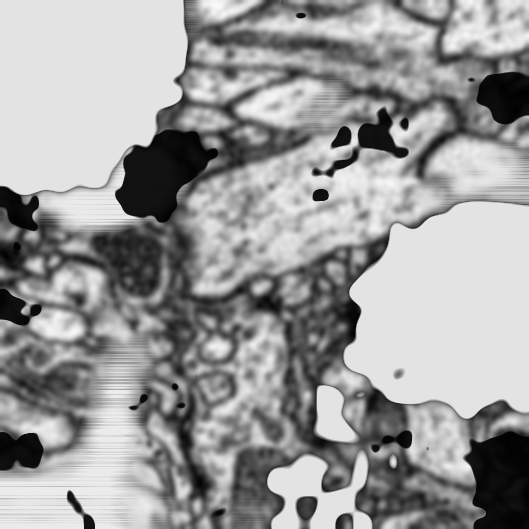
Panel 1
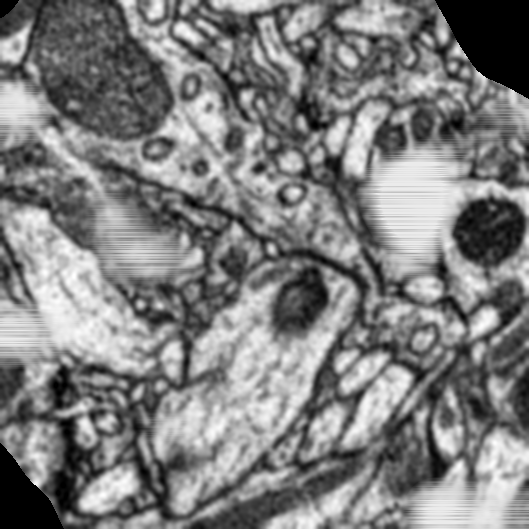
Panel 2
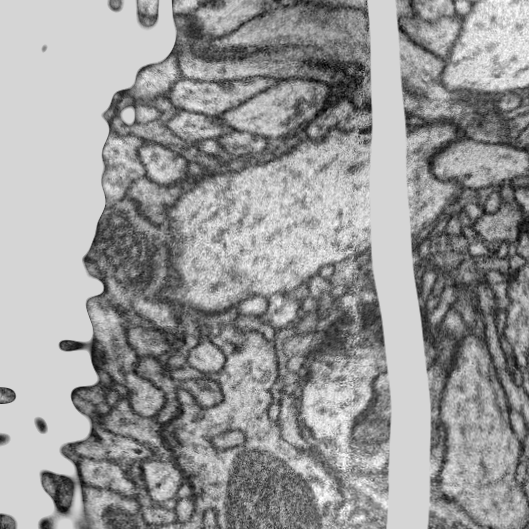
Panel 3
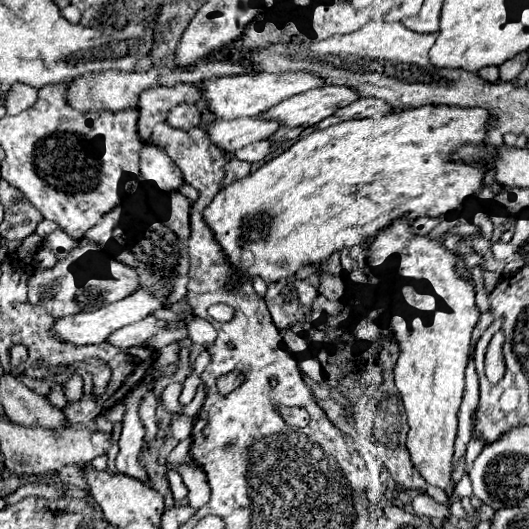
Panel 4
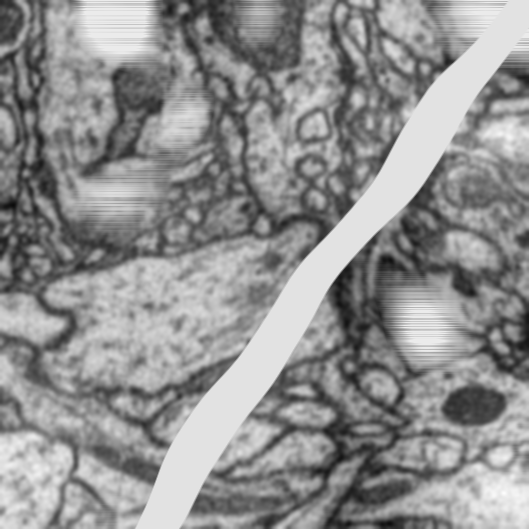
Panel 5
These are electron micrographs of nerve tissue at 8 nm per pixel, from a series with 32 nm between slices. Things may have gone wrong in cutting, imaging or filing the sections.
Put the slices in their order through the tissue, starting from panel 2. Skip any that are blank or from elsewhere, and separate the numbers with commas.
2, 4, 5, 1, 3

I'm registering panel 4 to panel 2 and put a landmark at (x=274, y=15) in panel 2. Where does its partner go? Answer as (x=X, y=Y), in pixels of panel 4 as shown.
(x=113, y=464)

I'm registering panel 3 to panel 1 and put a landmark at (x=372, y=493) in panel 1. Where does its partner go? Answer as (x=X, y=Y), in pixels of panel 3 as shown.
(x=350, y=501)

